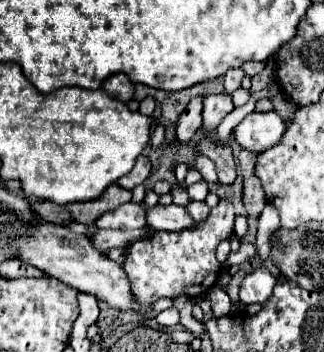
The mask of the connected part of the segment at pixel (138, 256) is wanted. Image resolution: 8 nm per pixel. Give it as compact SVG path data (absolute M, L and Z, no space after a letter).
M221 199L215 209L211 209L207 221L199 223L197 229L169 233L169 231L155 231L145 239L135 241L127 249L125 273L131 279L131 289L139 303L155 303L161 297L201 297L205 295L219 277L221 265L215 259L215 249L221 241L233 235L235 211L227 199Z

